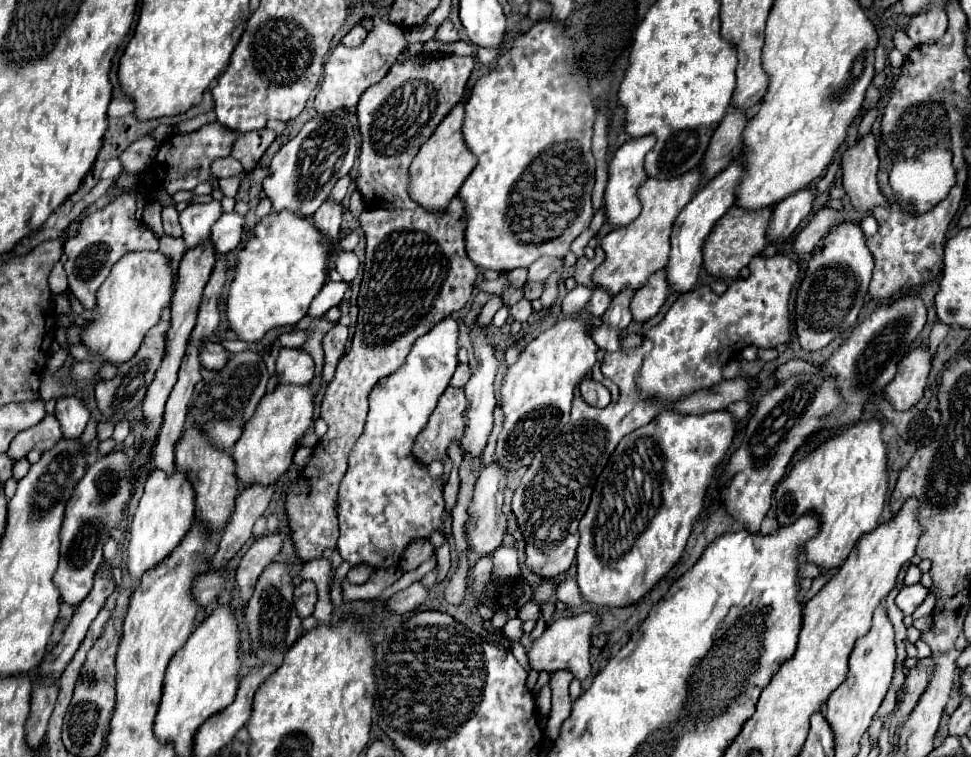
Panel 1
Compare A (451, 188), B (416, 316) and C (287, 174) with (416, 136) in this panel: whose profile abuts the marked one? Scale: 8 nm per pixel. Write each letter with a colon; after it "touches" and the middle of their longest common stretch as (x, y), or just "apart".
A: touches (417, 153)
B: touches (392, 209)
C: touches (358, 139)

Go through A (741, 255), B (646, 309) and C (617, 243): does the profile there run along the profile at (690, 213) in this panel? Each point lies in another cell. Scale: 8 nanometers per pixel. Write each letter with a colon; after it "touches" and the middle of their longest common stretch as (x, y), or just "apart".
A: touches (709, 234)
B: touches (666, 280)
C: touches (674, 222)

